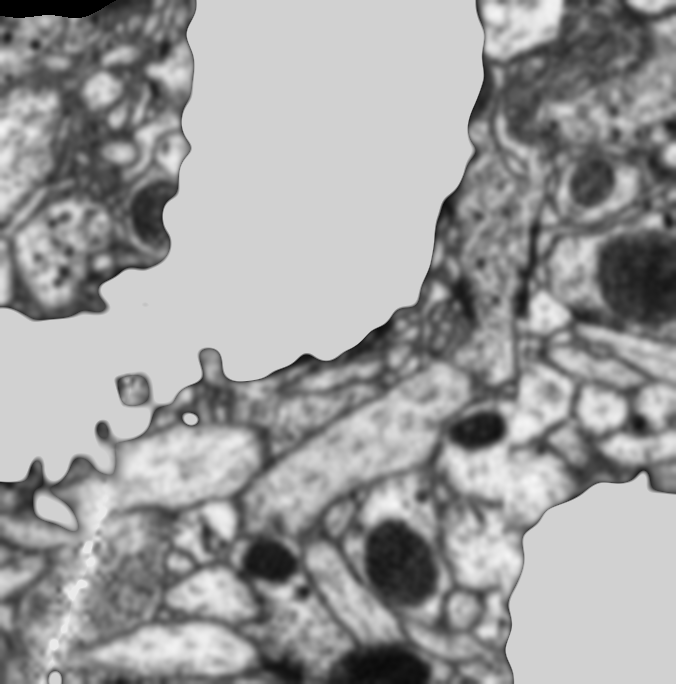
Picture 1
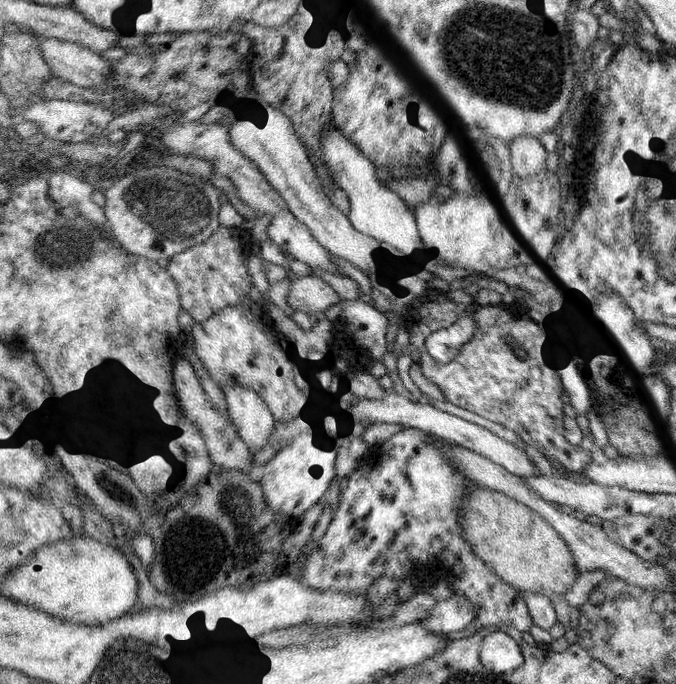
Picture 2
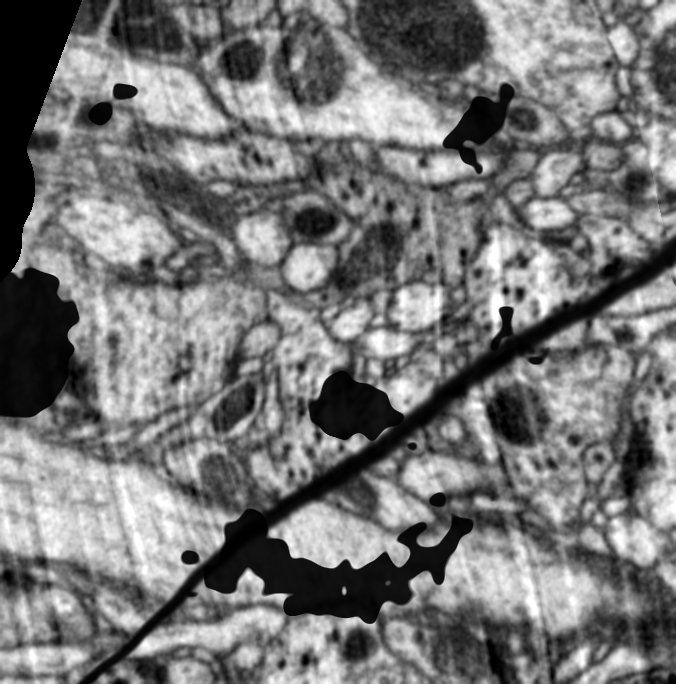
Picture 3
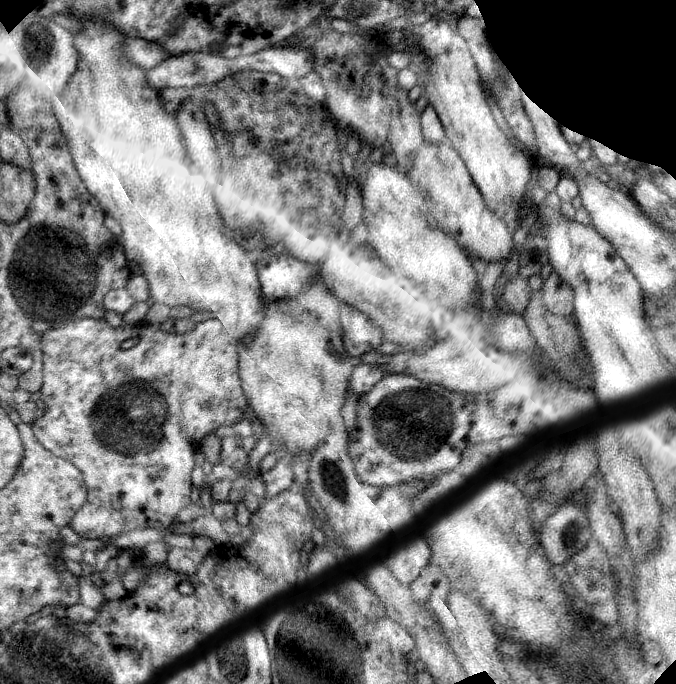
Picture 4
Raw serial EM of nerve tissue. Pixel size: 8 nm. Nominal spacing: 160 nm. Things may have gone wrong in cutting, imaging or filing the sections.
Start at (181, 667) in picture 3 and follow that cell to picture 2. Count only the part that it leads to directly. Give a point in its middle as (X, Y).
(280, 1)

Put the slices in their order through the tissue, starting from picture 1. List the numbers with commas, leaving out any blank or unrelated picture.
1, 4, 2, 3

